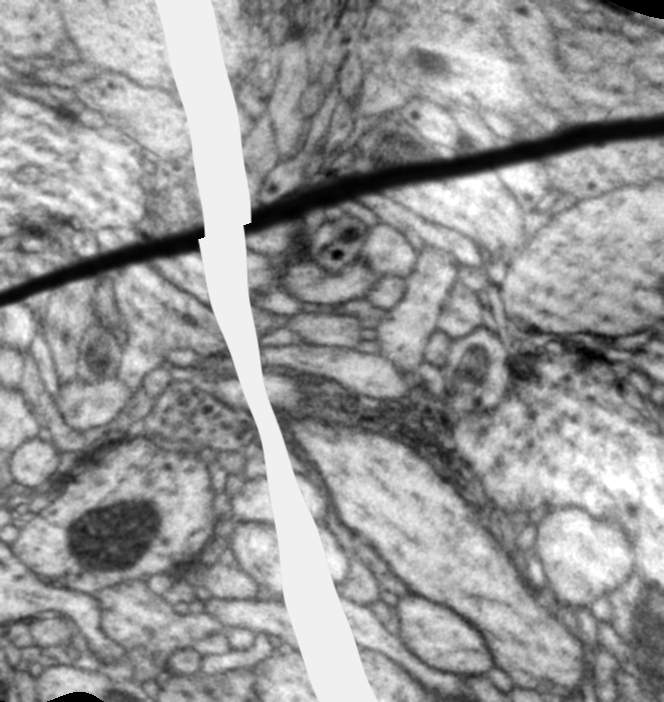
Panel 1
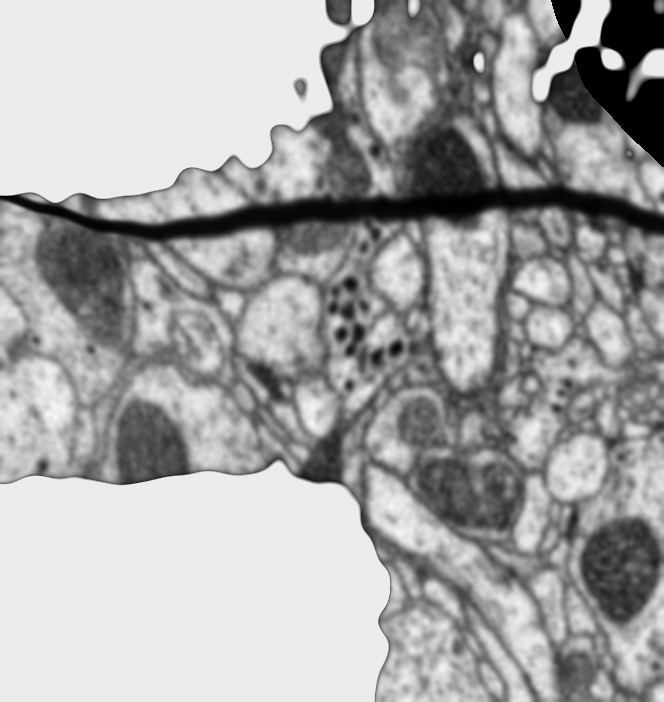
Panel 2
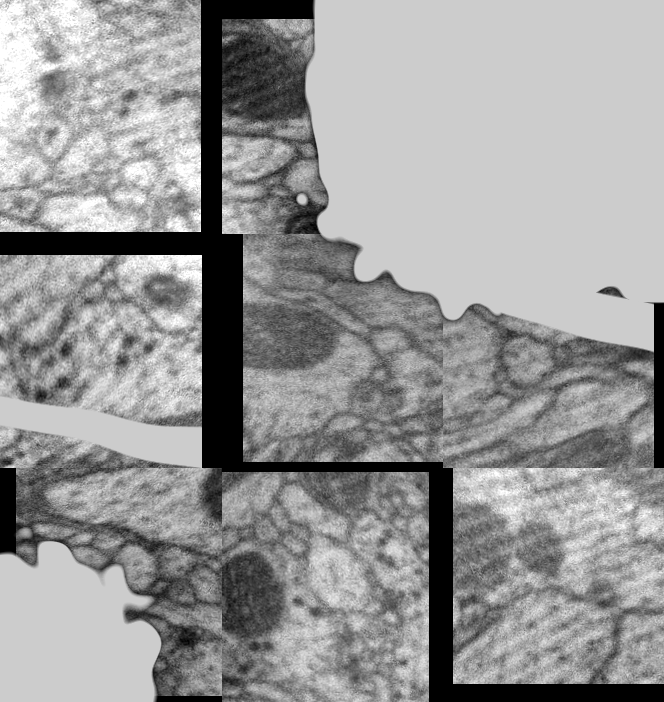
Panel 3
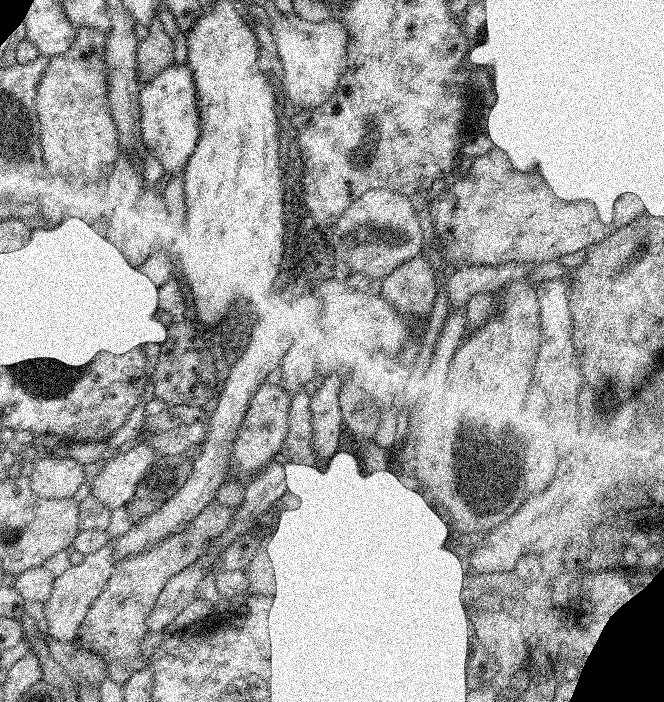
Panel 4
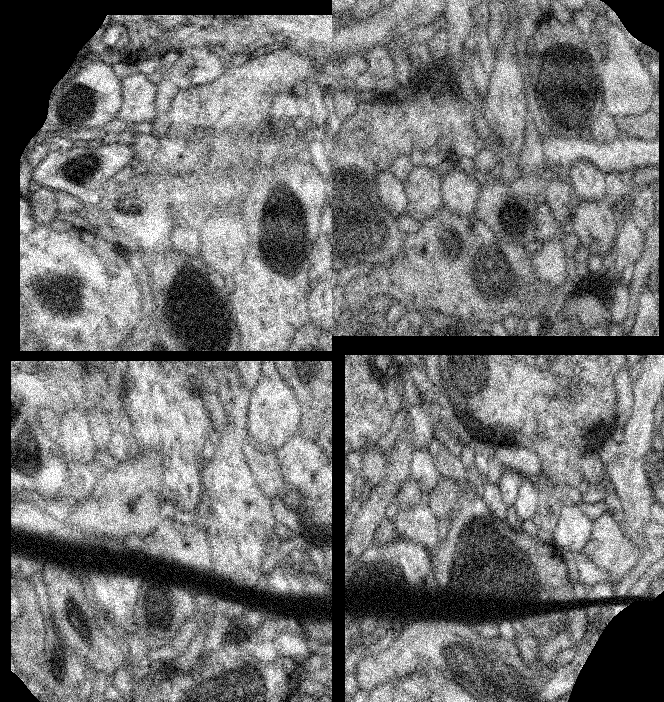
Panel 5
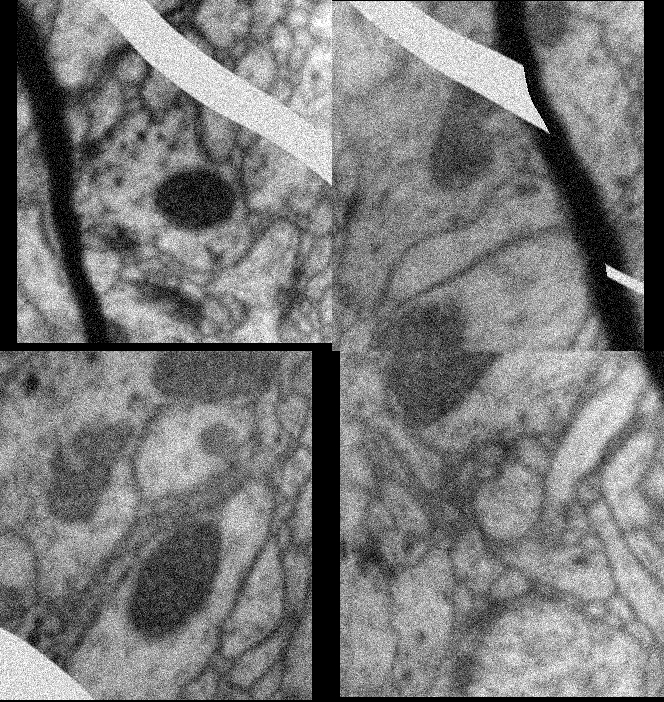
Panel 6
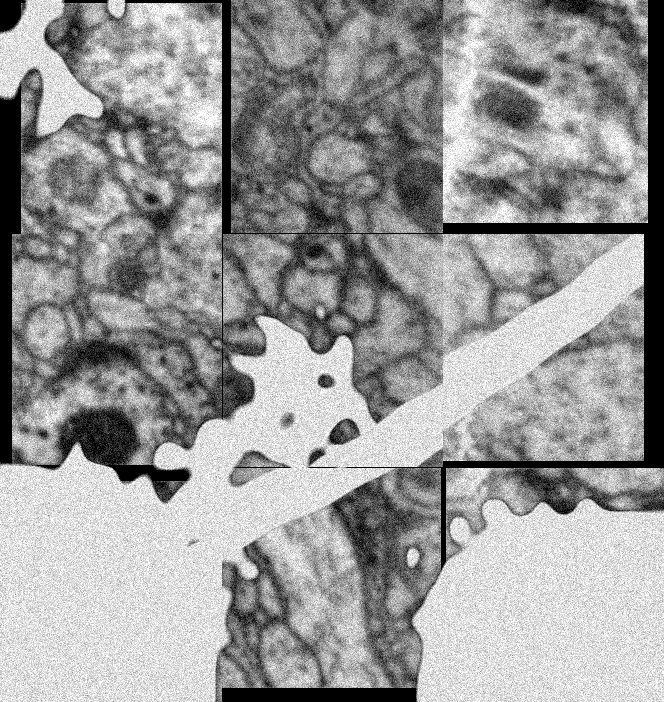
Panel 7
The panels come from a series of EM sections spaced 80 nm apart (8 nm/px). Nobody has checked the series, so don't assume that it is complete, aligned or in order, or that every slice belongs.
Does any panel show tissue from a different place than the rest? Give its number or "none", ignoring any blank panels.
5

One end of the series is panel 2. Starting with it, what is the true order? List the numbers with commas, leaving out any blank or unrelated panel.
2, 3, 6, 4, 1, 7

